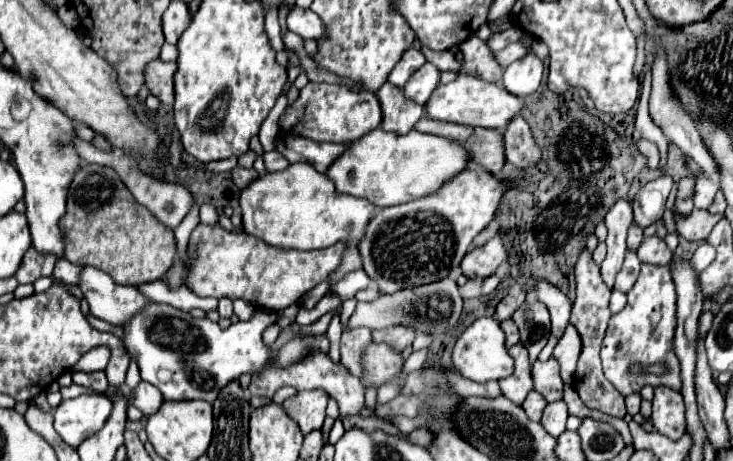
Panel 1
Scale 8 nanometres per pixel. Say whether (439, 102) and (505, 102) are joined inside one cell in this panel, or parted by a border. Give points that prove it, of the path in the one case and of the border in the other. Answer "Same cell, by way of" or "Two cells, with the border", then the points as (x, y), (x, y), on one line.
Same cell, by way of (443, 106)

